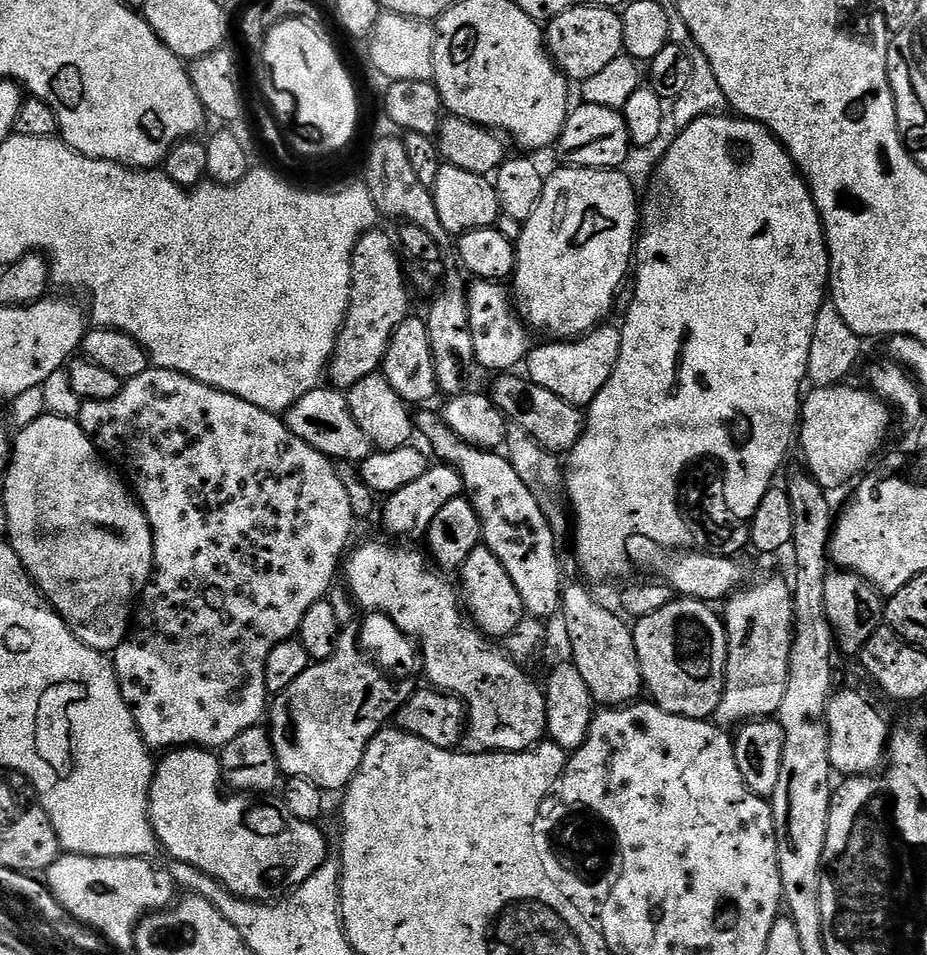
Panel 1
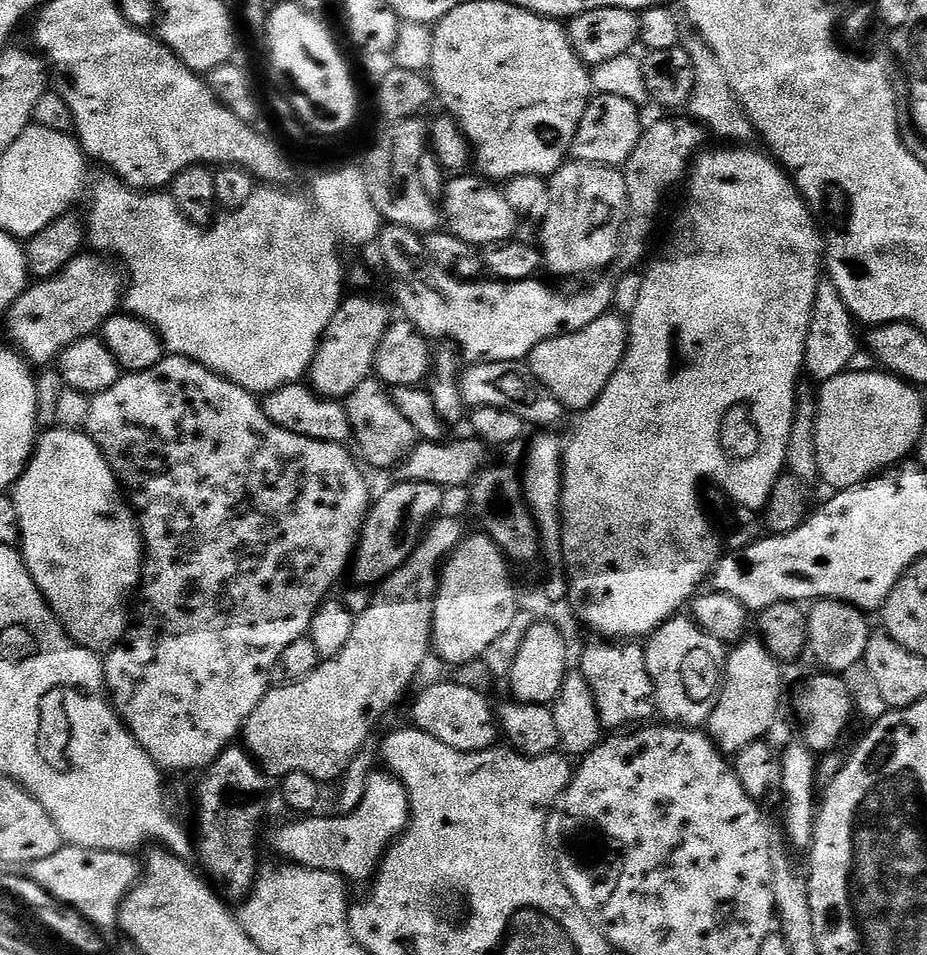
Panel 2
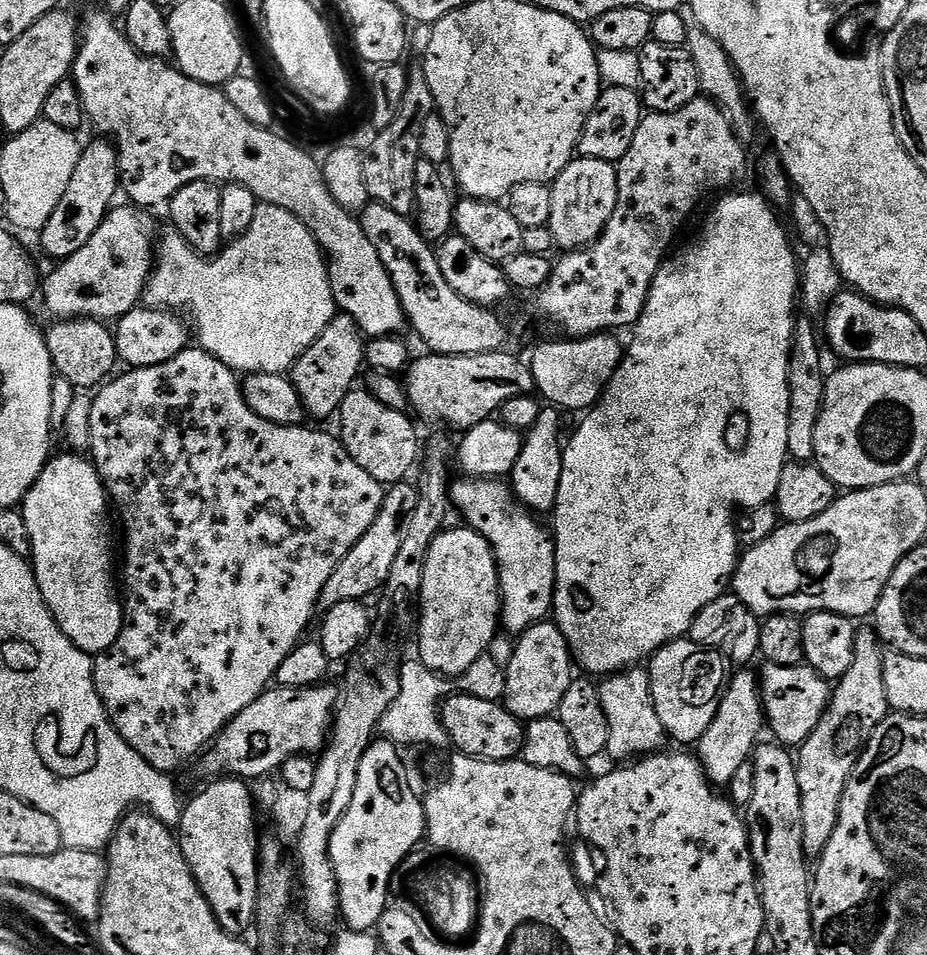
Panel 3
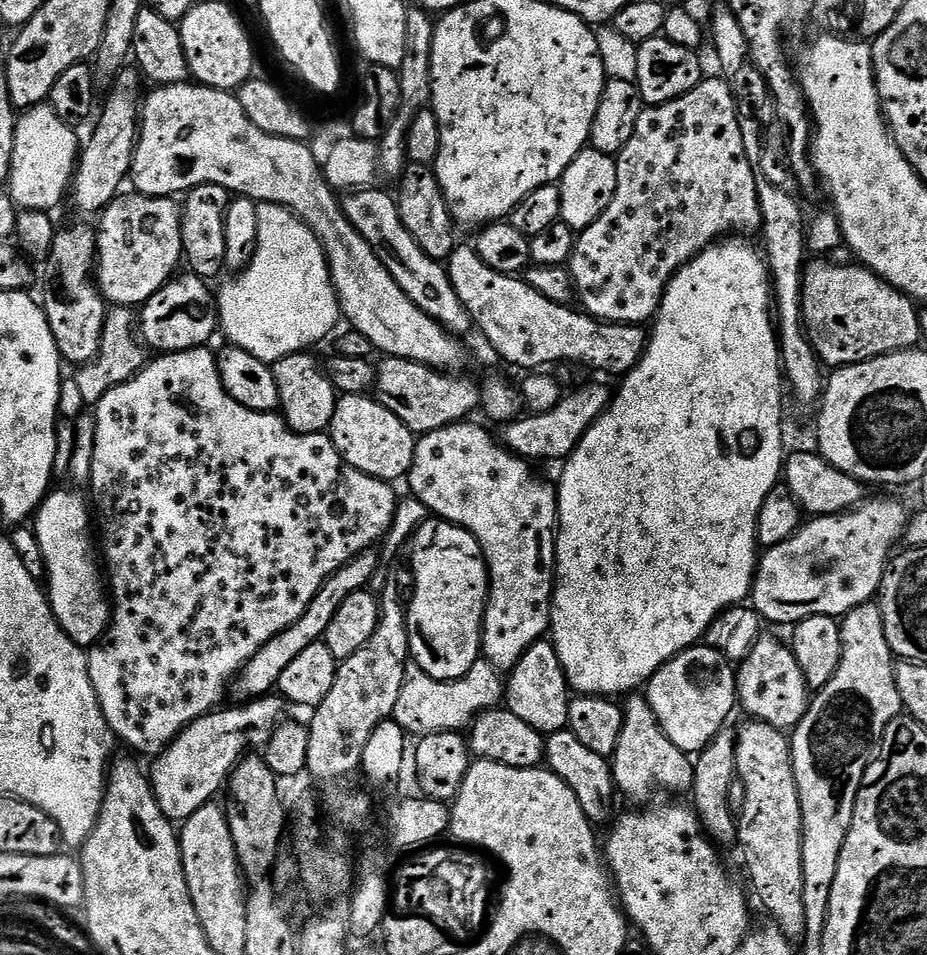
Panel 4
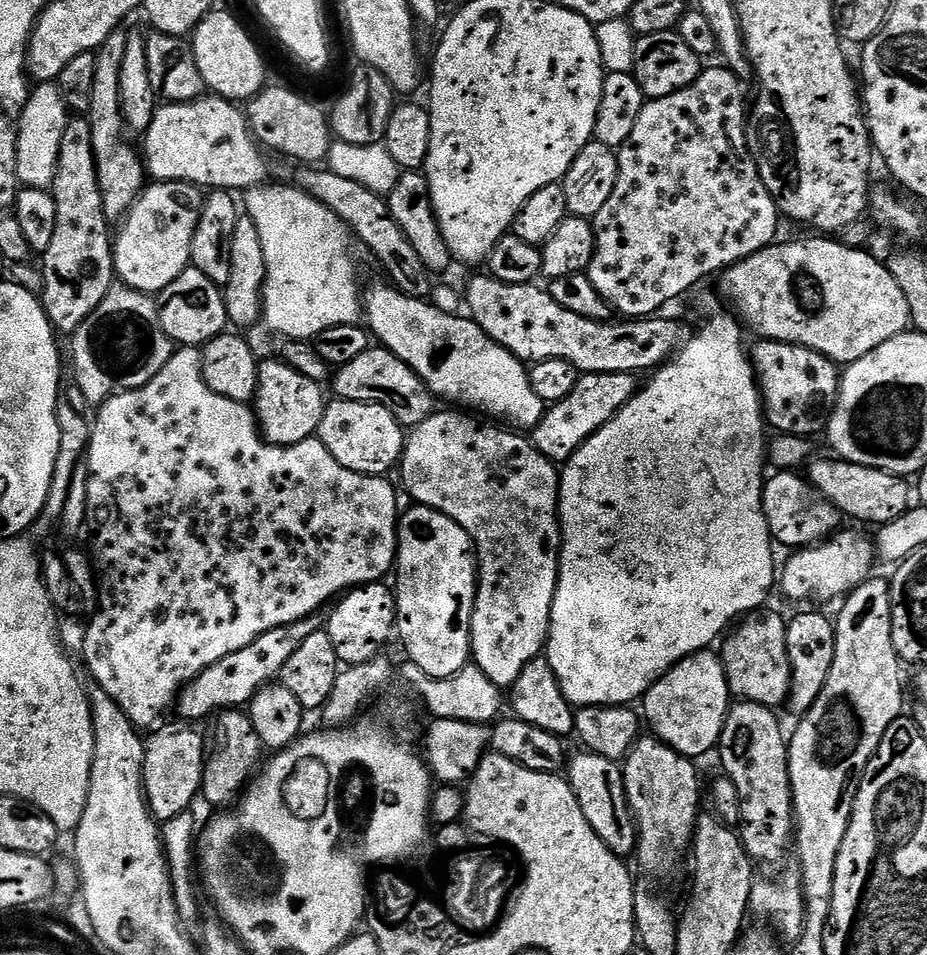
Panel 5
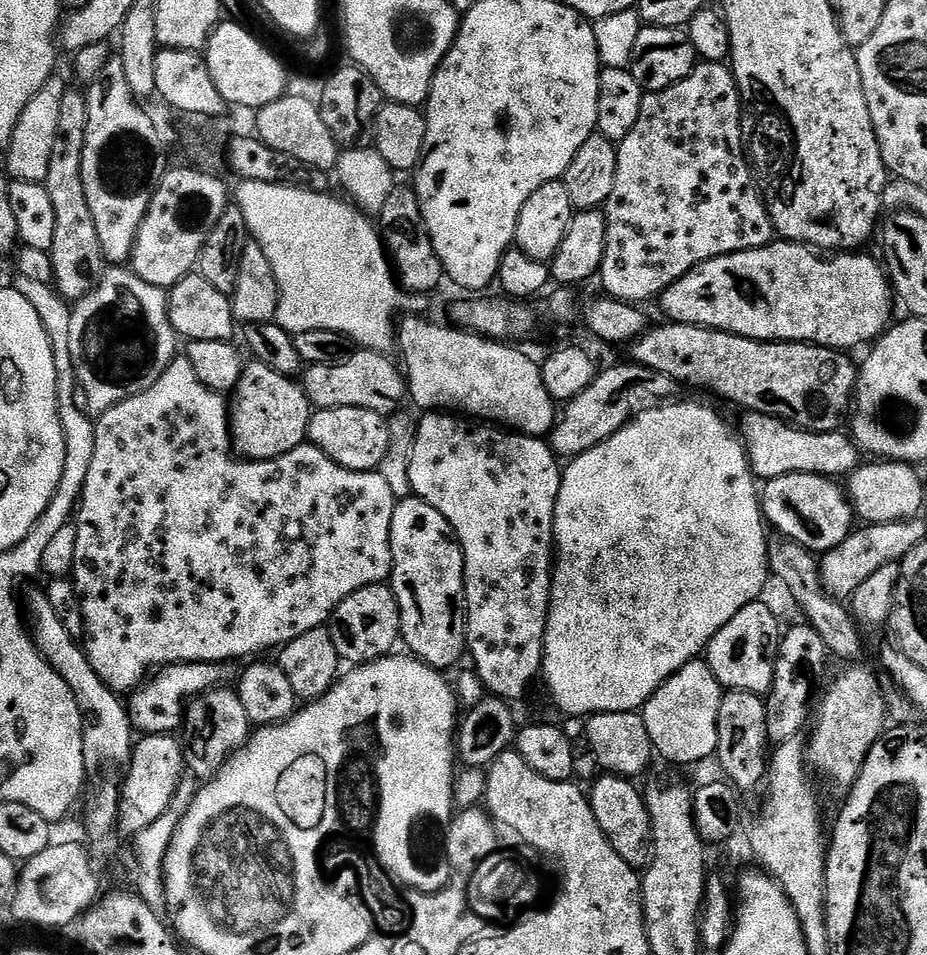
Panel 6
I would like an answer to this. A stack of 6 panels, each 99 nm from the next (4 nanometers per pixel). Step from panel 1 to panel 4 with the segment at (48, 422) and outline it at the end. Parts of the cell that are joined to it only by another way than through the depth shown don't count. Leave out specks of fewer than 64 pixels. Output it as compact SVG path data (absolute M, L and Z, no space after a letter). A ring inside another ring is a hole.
M71 487L58 488L49 491L34 513L34 531L38 546L42 546L42 558L48 571L48 605L52 607L54 618L64 633L75 644L91 646L97 640L105 639L110 619L110 596L102 579L98 552L94 547L94 520L90 515L89 501L85 497L84 501L79 496L81 493Z

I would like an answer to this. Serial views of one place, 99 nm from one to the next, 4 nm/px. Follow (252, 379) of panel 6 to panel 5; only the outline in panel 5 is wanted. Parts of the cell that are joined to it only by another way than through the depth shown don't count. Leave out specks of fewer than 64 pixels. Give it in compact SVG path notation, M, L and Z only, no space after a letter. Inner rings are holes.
M283 359L259 361L256 392L254 395L254 411L260 435L269 444L277 444L285 448L294 446L303 440L315 437L318 426L322 422L322 414L326 403L326 395L319 383L306 374L291 368Z

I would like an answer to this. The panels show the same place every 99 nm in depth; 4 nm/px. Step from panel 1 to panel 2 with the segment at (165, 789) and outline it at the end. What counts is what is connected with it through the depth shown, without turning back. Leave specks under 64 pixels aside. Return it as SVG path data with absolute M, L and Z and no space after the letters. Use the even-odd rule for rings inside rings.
M373 770L366 782L366 792L362 797L361 805L349 816L333 815L332 820L312 820L316 818L302 818L294 824L284 824L272 836L272 848L277 857L293 864L301 864L304 868L321 868L327 872L336 872L344 877L345 881L373 879L374 873L384 853L397 838L404 835L412 815L412 803L408 801L408 792L404 789L401 780L392 775L391 771Z

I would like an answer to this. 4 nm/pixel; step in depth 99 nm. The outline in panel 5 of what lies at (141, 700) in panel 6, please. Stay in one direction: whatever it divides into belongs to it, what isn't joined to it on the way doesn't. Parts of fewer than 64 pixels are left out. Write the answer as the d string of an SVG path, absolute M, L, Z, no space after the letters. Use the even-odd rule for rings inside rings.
M319 615L309 616L307 620L299 620L286 626L278 626L274 630L266 630L250 646L242 646L234 654L226 654L214 666L206 666L202 674L189 680L180 689L180 695L176 698L174 712L177 712L179 719L184 722L200 722L208 715L219 714L225 710L240 710L252 701L254 694L268 684L273 683L279 677L282 666L286 666L286 658L310 638L310 634L321 631L322 620Z

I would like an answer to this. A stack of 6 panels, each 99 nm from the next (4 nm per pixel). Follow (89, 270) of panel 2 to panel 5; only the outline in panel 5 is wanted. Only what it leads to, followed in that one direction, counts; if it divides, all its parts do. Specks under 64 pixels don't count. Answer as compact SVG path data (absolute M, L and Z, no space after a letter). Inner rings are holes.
M180 180L149 183L123 217L119 225L120 233L117 231L114 236L112 257L119 283L147 294L158 294L163 288L170 286L170 282L174 282L174 278L178 278L178 274L182 274L190 266L190 242L194 242L194 230L198 226L200 208L203 205L204 196L197 185L183 184Z

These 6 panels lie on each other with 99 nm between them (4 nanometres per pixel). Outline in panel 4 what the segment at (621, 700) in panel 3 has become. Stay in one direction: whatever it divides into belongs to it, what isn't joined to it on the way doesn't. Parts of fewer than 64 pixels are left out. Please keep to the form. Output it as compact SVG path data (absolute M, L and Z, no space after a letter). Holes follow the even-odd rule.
M629 695L622 707L622 734L618 734L618 746L610 758L612 780L619 795L629 796L632 800L644 800L647 796L654 795L659 788L665 788L668 792L691 793L694 782L693 757L678 750L678 746L666 738L666 730L662 730L647 695Z

